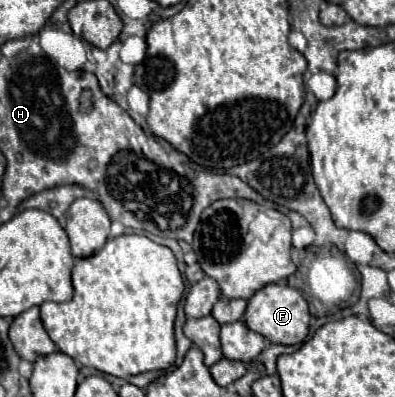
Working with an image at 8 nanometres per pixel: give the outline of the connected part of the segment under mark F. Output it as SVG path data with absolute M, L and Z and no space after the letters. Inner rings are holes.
M269 283L247 301L245 323L249 329L263 335L271 343L297 345L303 343L309 333L309 307L299 289L293 289L287 283Z

